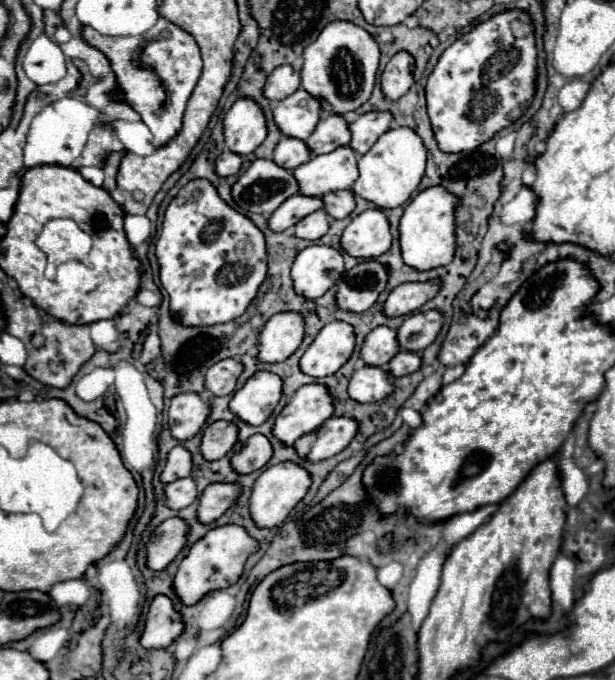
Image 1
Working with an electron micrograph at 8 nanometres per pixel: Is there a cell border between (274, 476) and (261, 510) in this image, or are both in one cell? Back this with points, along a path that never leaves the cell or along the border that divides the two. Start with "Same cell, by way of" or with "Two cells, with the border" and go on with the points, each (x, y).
Same cell, by way of (262, 492)

